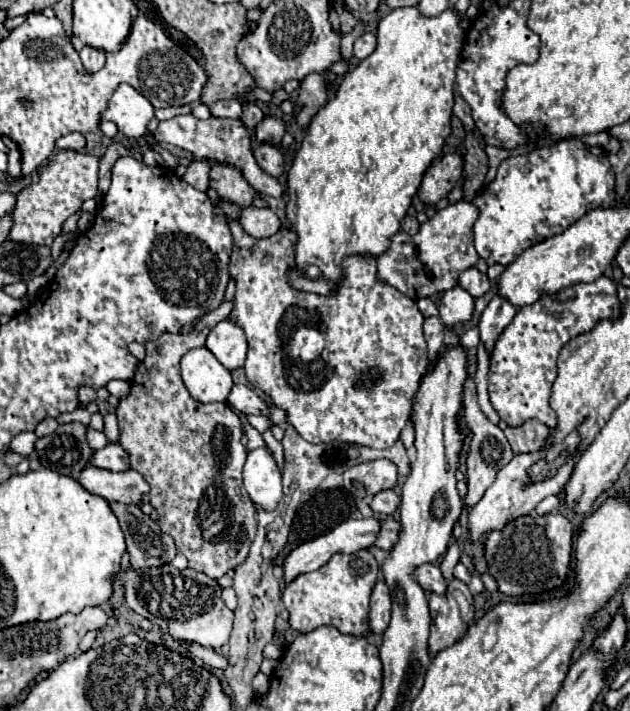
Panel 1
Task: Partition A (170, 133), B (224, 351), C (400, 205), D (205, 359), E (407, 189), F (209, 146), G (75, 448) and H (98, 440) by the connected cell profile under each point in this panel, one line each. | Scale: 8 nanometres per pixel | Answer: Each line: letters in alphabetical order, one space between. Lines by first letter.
A F
B
C E
D
G
H

